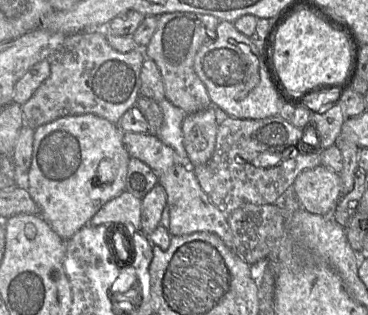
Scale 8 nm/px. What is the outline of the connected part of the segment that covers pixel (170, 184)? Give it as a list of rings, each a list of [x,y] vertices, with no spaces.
[[[177,163],[165,172],[159,173],[158,182],[167,194],[169,232],[172,236],[210,232],[219,236],[229,248],[234,250],[234,237],[227,221],[227,215],[211,202],[191,167]]]

